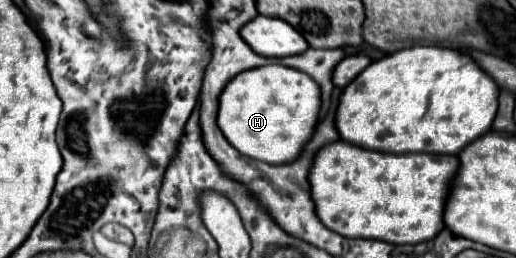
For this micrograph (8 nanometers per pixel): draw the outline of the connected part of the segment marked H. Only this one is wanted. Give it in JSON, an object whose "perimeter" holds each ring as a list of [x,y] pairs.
{"perimeter":[[[267,64],[235,76],[219,96],[217,124],[243,156],[267,164],[291,164],[315,134],[321,112],[319,84],[295,68]]]}

